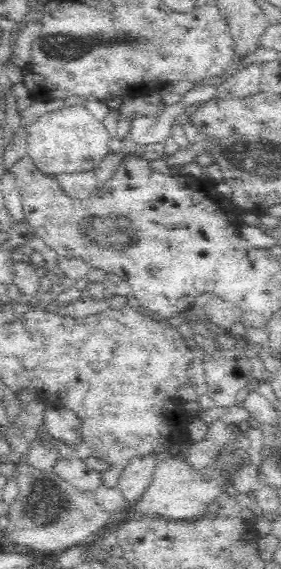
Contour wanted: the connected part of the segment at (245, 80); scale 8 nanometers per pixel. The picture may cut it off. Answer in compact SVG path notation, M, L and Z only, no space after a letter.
M255 63L243 72L237 72L216 87L216 97L225 100L243 99L258 94L259 77L263 64Z

